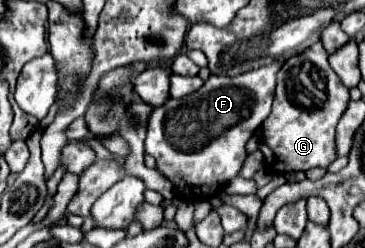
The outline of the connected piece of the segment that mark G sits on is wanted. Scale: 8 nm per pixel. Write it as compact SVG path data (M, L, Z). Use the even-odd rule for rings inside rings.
M320 41L314 43L312 49L290 57L280 69L272 113L262 125L262 141L270 147L262 149L264 165L272 173L308 171L312 167L326 169L336 159L334 131L344 107L348 107L348 101L348 89L332 71L328 53Z

